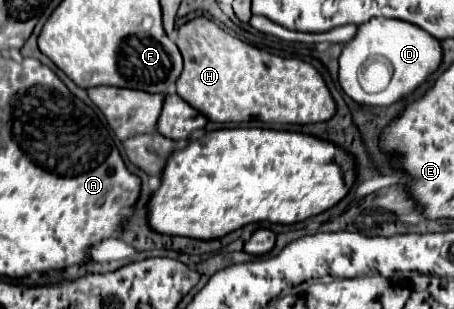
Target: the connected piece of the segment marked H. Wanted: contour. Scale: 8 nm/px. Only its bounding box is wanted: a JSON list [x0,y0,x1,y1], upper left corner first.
[176,16,336,124]

